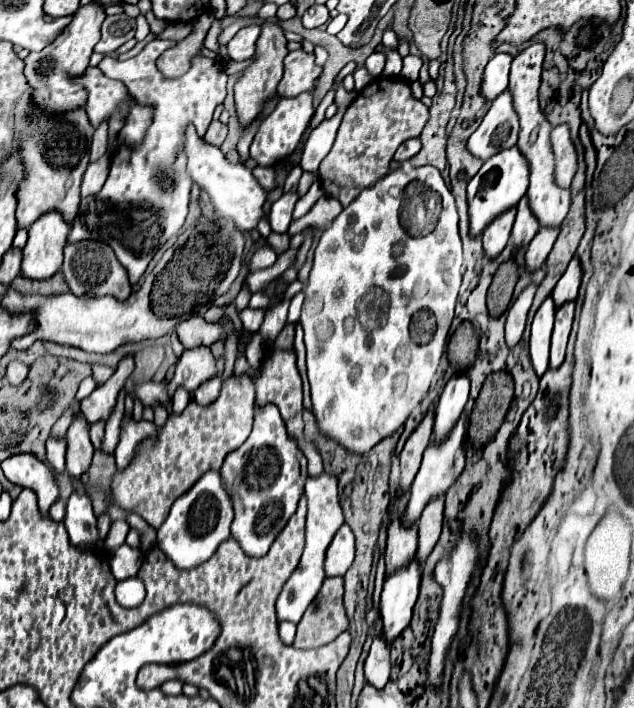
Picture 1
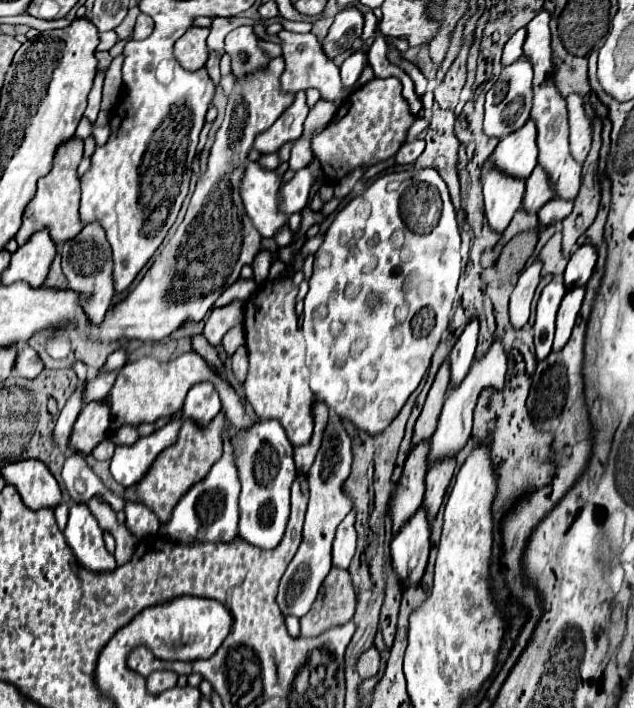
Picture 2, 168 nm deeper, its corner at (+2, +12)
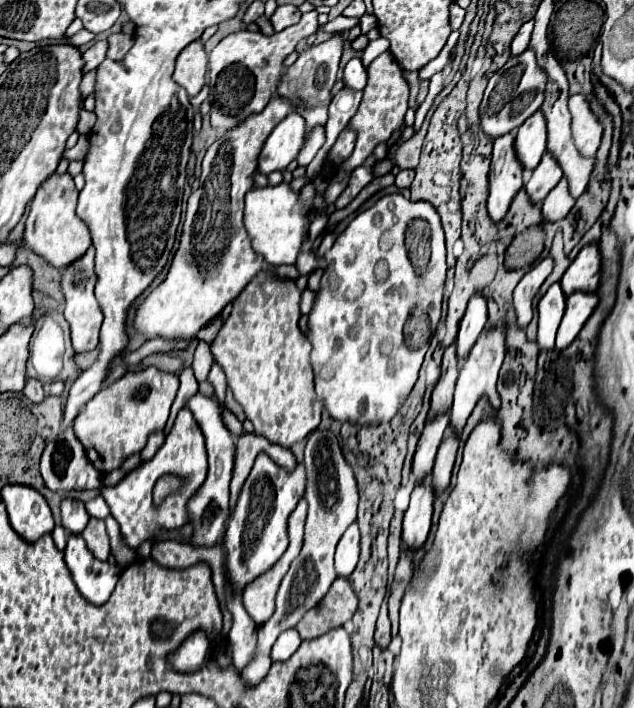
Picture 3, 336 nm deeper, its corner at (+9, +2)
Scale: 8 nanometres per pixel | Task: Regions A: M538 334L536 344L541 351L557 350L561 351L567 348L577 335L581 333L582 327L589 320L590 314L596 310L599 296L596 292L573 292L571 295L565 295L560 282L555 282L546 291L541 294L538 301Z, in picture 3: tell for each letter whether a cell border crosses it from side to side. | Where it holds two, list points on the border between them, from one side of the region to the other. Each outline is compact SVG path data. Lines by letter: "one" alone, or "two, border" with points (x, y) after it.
A: two, border (566, 295), (565, 308), (555, 335), (554, 348)

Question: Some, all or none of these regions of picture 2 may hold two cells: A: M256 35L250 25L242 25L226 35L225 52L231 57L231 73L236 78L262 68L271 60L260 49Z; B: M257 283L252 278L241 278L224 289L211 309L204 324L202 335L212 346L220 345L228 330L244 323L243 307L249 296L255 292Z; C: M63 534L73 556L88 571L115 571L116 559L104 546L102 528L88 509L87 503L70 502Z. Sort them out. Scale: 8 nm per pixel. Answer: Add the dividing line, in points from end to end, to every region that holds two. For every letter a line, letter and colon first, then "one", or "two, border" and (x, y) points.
A: one
B: two, border (244, 301), (236, 299), (224, 305), (213, 307)
C: one

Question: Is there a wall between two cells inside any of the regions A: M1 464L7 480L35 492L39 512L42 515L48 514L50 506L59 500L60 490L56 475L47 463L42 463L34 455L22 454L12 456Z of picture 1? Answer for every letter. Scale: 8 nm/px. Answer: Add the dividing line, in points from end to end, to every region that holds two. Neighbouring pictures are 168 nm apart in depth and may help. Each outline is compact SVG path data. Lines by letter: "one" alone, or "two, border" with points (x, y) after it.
A: one

